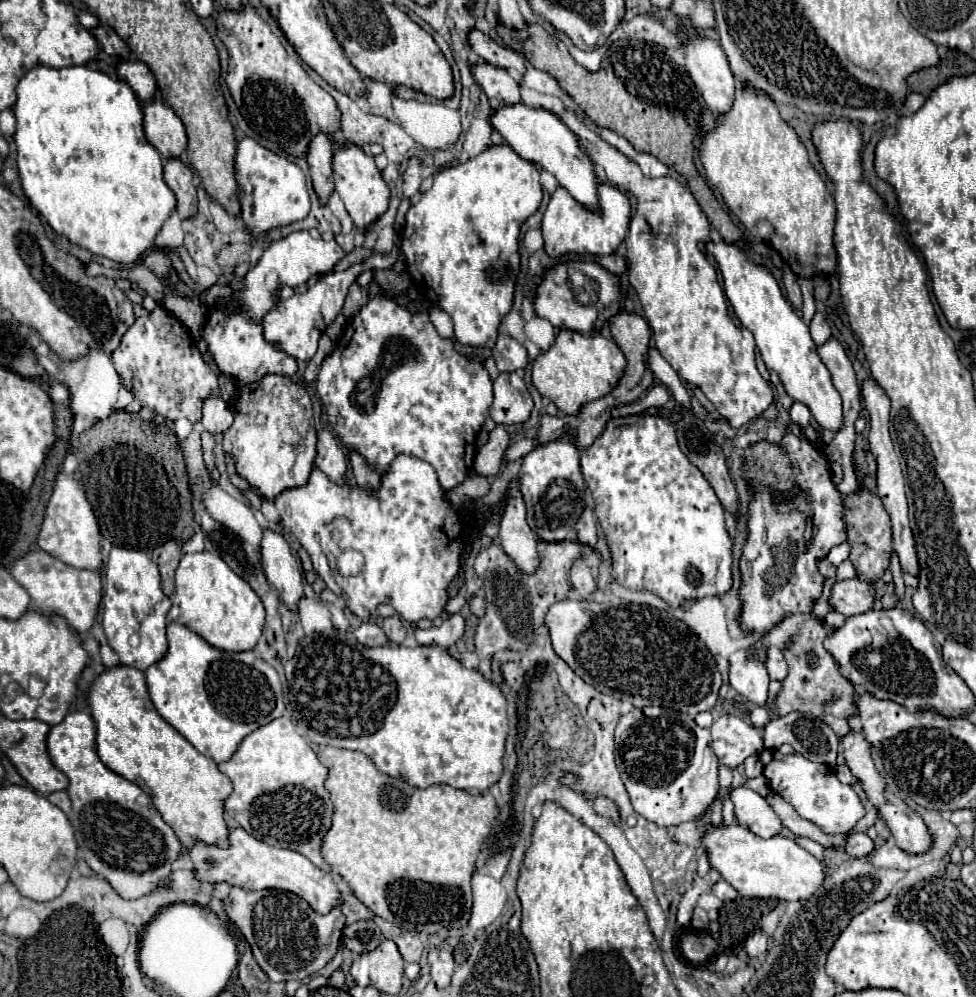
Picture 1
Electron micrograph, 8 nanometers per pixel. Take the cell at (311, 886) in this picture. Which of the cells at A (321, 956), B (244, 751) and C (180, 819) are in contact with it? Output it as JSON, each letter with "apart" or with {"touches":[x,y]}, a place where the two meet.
{"A":{"touches":[291,892]},"B":{"touches":[265,842]},"C":{"touches":[213,845]}}

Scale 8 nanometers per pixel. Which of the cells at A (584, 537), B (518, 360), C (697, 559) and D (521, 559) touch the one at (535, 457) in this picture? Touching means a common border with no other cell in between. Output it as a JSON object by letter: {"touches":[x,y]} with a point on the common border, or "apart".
{"A":{"touches":[577,519]},"B":"apart","C":{"touches":[581,472]},"D":{"touches":[526,514]}}

